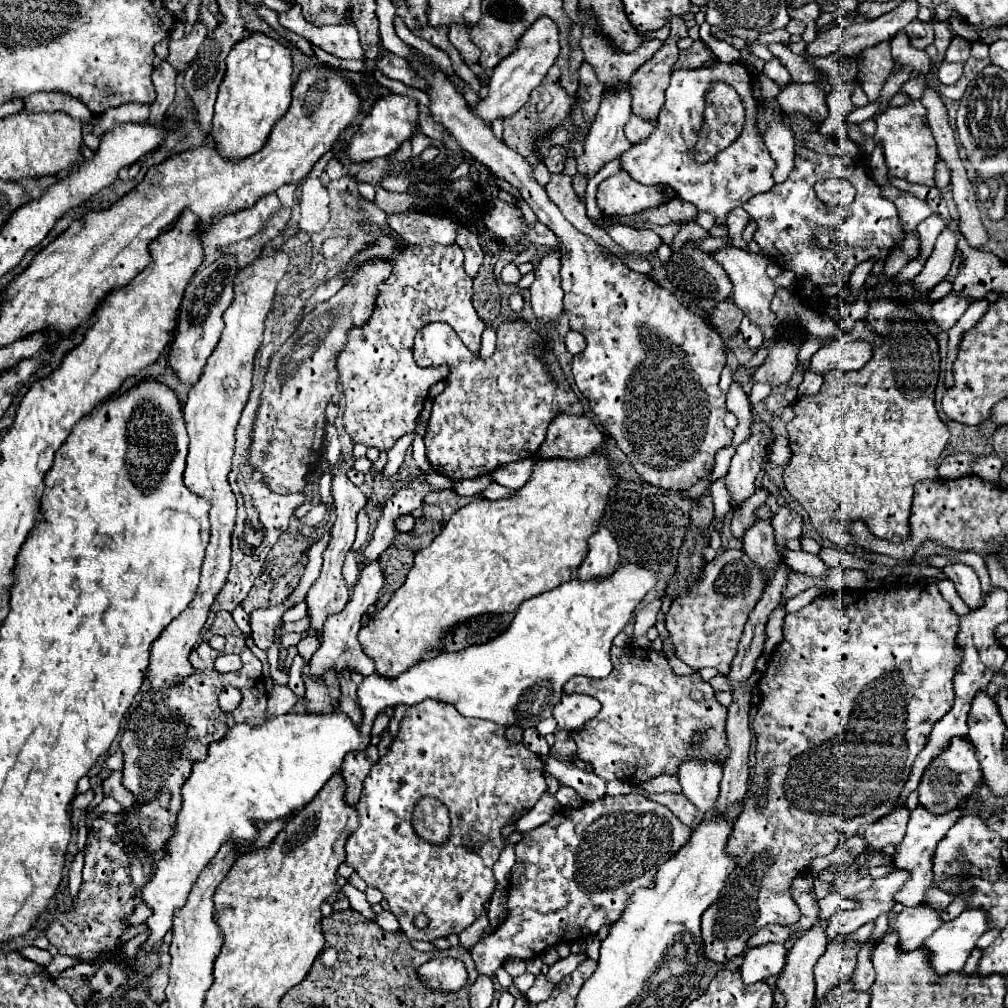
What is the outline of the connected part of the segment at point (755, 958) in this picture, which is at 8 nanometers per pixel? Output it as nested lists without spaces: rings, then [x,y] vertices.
[[[764,944],[758,948],[748,948],[744,954],[744,964],[740,966],[742,980],[746,984],[760,982],[768,976],[776,976],[782,972],[786,962],[784,944]]]

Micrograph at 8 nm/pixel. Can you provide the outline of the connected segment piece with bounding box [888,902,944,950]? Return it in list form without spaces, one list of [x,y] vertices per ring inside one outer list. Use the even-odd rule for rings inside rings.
[[[924,902],[914,908],[904,908],[888,928],[900,934],[902,948],[914,950],[918,944],[922,944],[922,940],[932,936],[942,926],[942,922],[942,910],[936,910]]]

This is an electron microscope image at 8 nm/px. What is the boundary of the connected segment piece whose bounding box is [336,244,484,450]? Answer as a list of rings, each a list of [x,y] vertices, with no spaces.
[[[404,244],[404,252],[390,260],[392,276],[380,284],[380,296],[376,302],[376,310],[370,320],[360,326],[352,328],[348,334],[348,342],[344,350],[338,354],[336,364],[340,372],[342,394],[346,398],[346,412],[344,412],[344,428],[350,432],[354,442],[362,442],[366,446],[376,446],[378,450],[390,450],[394,442],[412,432],[416,426],[416,418],[422,412],[422,404],[428,396],[430,386],[444,380],[450,372],[448,366],[434,366],[434,368],[420,368],[412,358],[412,344],[416,332],[430,324],[430,322],[448,322],[460,340],[468,346],[474,356],[480,356],[480,338],[484,332],[484,322],[476,314],[470,298],[472,298],[472,278],[463,268],[464,252],[460,246],[450,248],[424,248]]]

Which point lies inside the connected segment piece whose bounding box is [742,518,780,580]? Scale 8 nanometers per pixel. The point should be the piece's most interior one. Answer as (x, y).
(758, 544)

